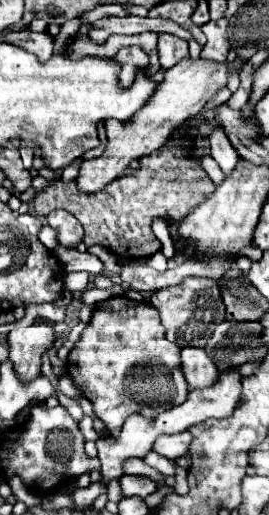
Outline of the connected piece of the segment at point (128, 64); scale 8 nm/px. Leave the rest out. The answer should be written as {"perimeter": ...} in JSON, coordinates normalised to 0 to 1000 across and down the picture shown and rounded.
{"perimeter":[[[480,89],[480,93],[450,93],[428,109],[428,120],[450,124],[450,140],[442,140],[442,159],[450,171],[480,171],[502,159],[509,140],[539,136],[554,124],[546,105],[509,93],[509,89]]]}

